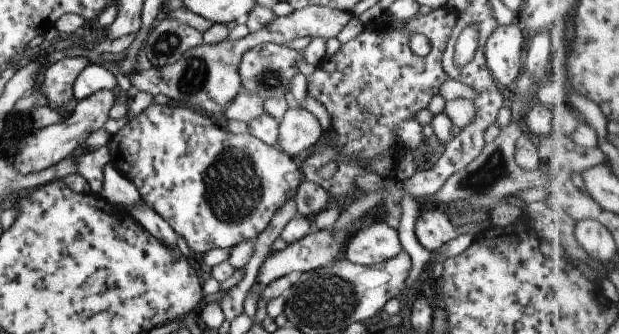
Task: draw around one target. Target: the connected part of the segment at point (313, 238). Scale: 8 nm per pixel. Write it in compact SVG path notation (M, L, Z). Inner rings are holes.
M332 227L318 230L316 233L310 232L306 237L300 239L300 241L288 244L285 249L270 253L259 269L256 281L250 288L250 294L260 298L262 291L264 291L272 281L282 276L289 275L294 271L304 273L306 271L314 271L314 269L320 269L320 267L326 267L326 265L336 260L338 253L340 253L340 249L344 247L344 243L346 243L347 239L346 232L345 230L334 233Z

